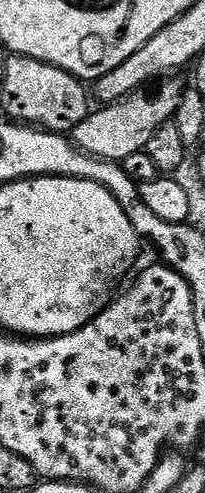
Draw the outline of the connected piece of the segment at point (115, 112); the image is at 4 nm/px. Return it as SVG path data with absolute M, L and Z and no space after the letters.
M167 79L162 82L163 90L155 97L155 102L152 103L151 109L135 109L134 96L123 97L119 101L112 101L104 104L102 107L92 108L85 119L81 119L81 123L77 123L77 127L72 129L69 136L75 142L81 151L85 151L91 157L100 157L106 161L122 162L129 159L129 155L134 155L136 151L141 151L147 148L149 139L153 139L153 135L157 135L157 131L167 121L172 120L179 106L179 98L183 96L185 88L184 82L171 81L175 79Z

